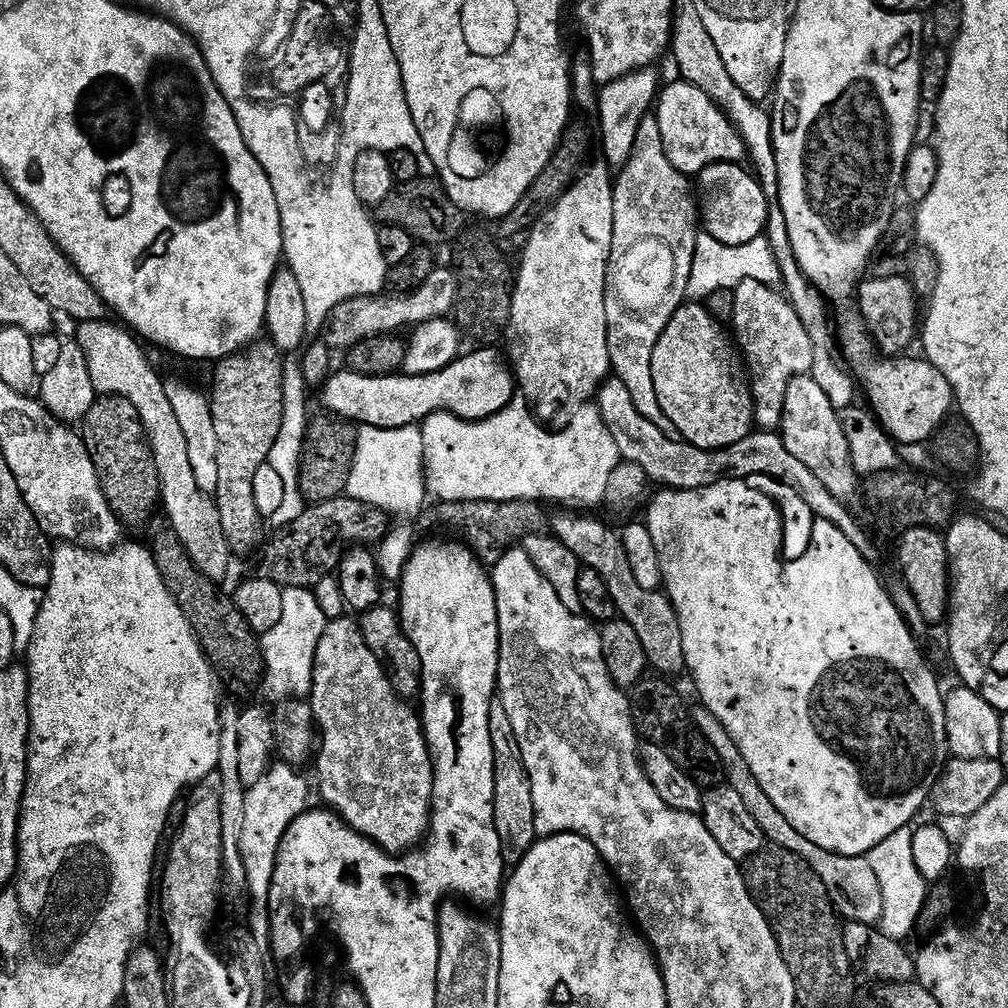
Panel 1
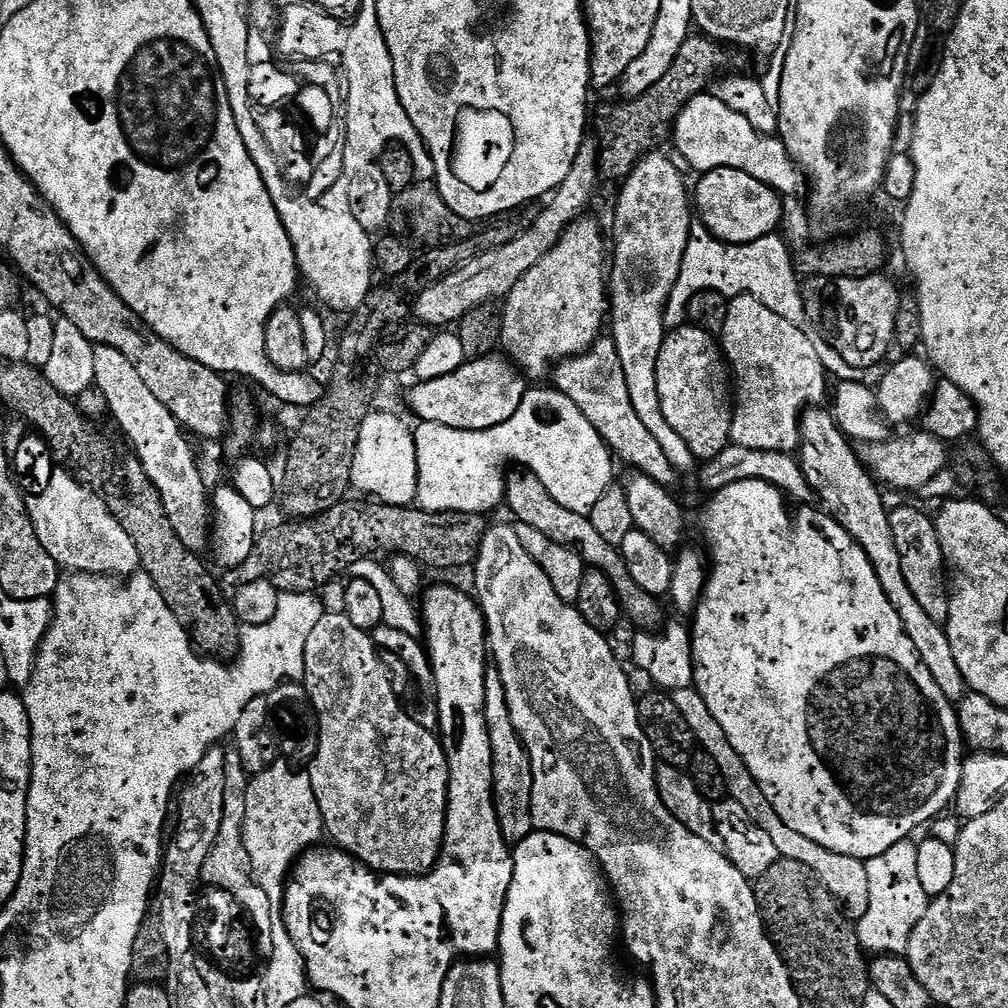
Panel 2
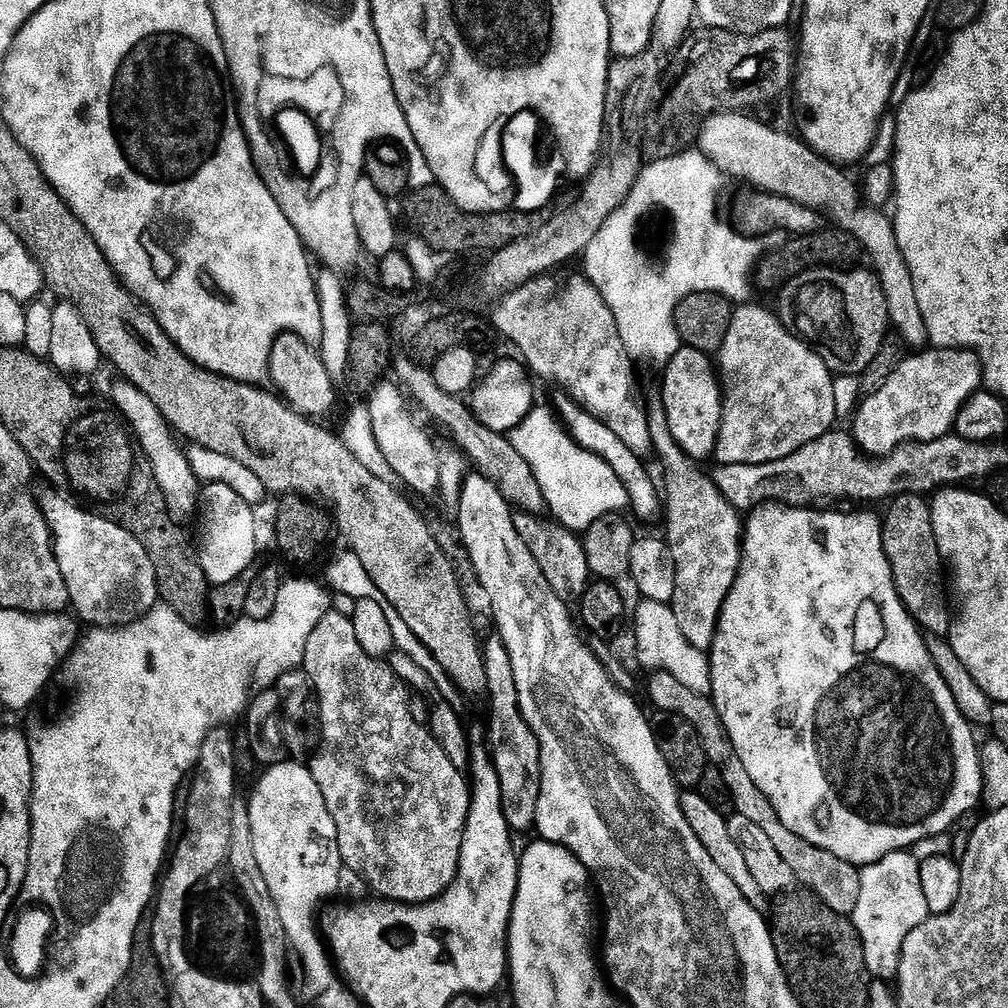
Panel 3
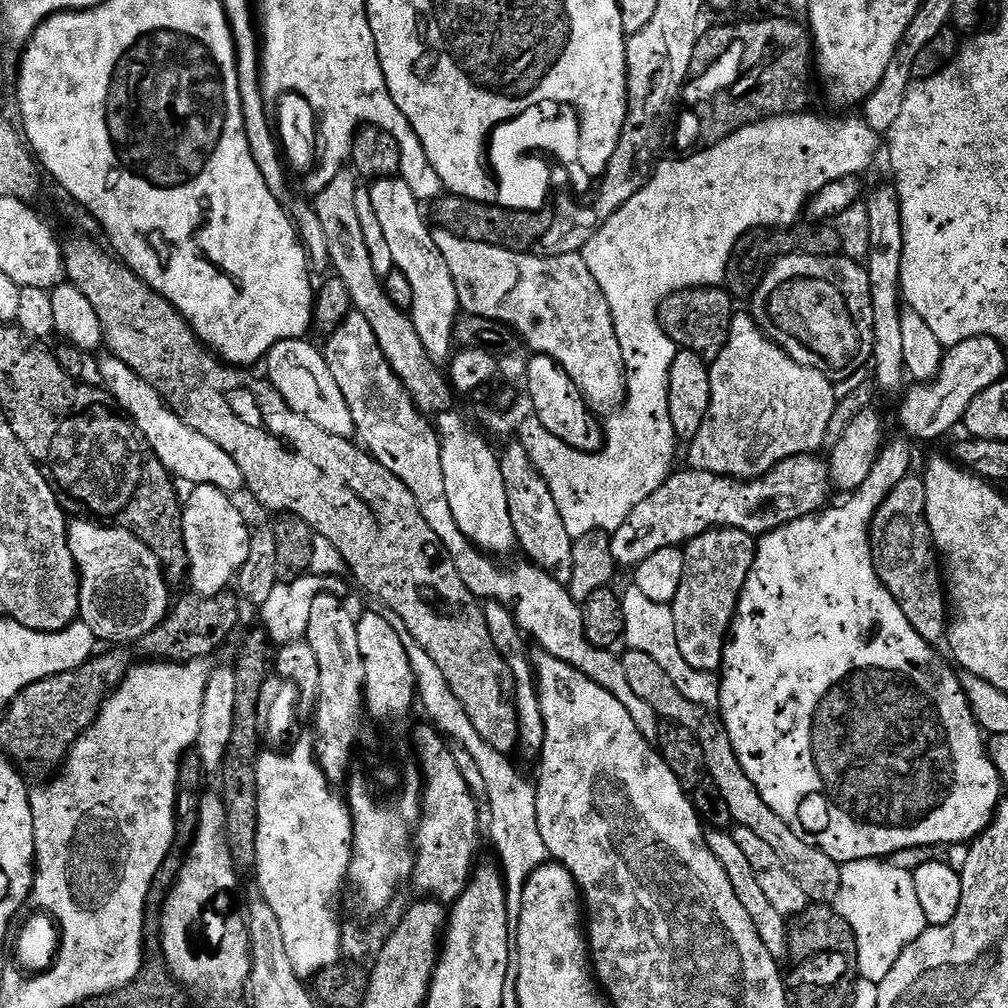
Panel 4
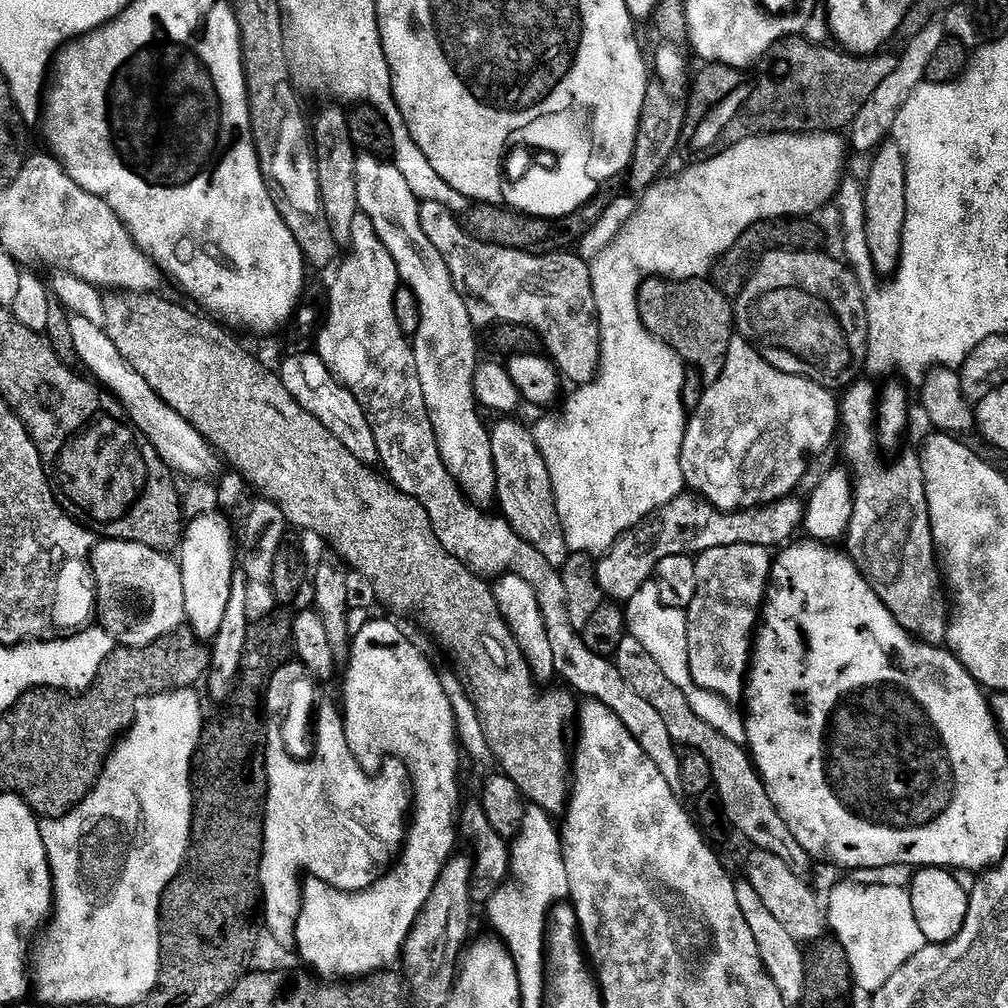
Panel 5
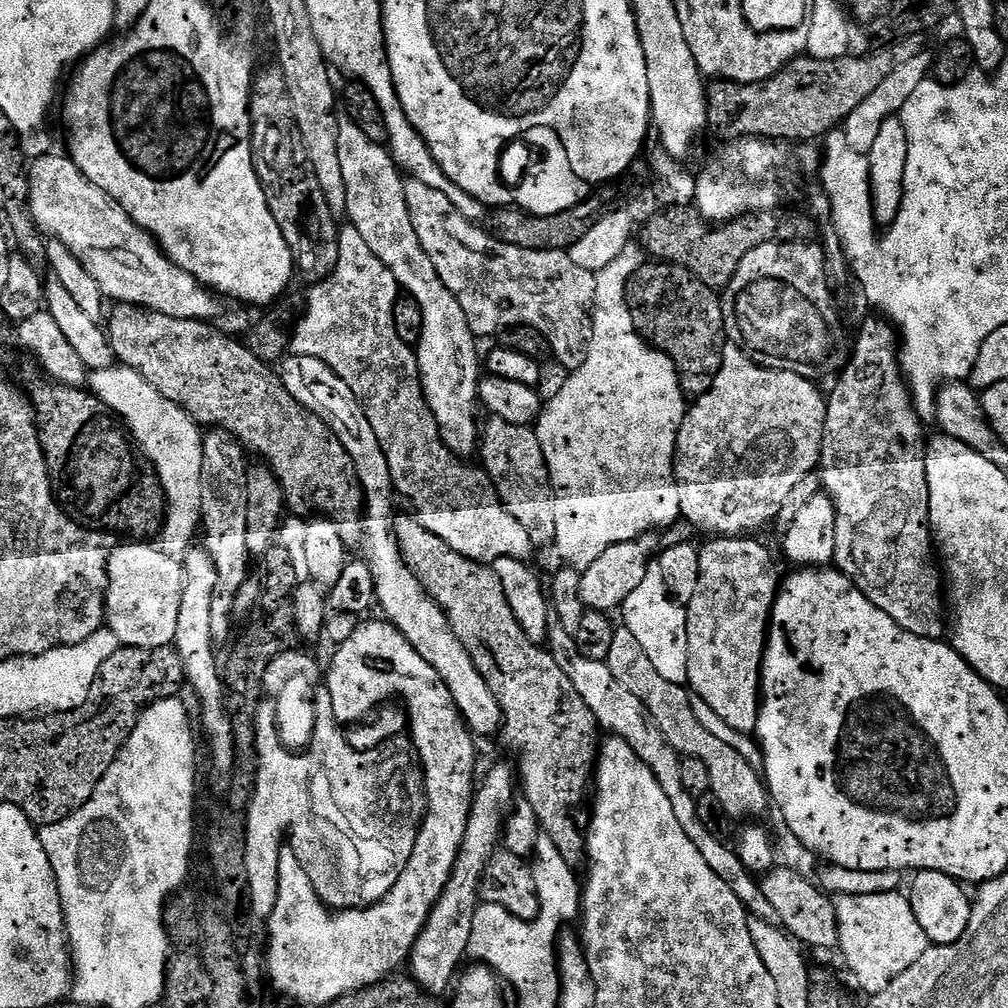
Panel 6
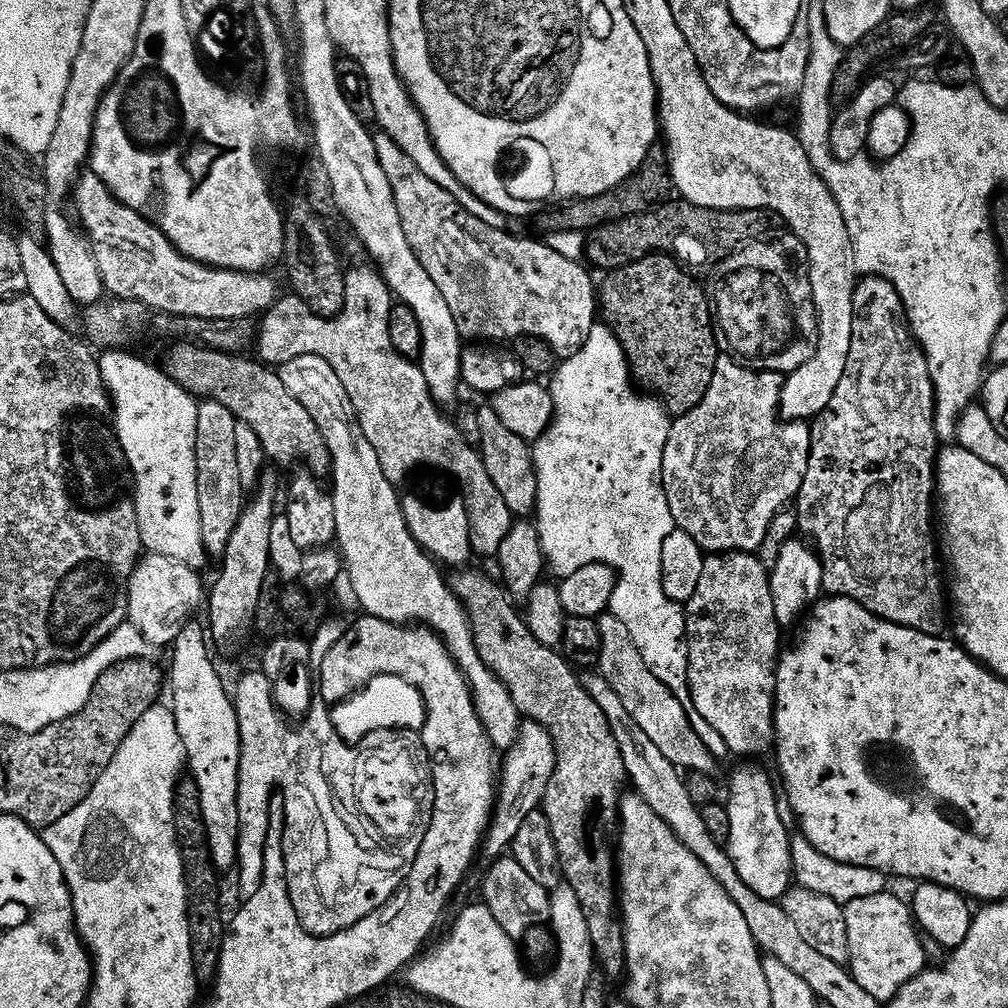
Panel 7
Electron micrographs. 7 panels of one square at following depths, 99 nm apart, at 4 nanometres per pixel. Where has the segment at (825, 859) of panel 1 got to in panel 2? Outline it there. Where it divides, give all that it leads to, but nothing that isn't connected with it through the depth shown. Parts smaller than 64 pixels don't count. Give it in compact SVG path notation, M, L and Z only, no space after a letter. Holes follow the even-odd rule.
M695 687L673 692L671 697L674 706L678 706L682 718L686 718L695 743L703 751L710 753L714 762L718 762L722 775L726 778L728 796L736 800L738 806L743 806L746 814L750 814L750 818L754 818L754 822L758 822L762 830L766 830L766 834L770 834L774 846L783 859L802 862L802 866L810 866L810 870L814 870L822 886L830 890L830 894L836 899L845 916L853 922L859 922L862 914L866 914L870 906L870 878L866 878L865 861L850 858L846 854L834 854L834 850L826 850L826 846L818 846L818 842L810 842L810 838L802 838L802 834L790 830L790 826L786 826L782 818L778 818L774 806L770 806L762 786L756 781L754 774L750 774L750 766L742 762L742 754L738 754L738 750L730 746L730 738L726 738L726 730L722 730L718 718L710 714L710 706L706 706L706 698L702 698L702 694L696 691Z

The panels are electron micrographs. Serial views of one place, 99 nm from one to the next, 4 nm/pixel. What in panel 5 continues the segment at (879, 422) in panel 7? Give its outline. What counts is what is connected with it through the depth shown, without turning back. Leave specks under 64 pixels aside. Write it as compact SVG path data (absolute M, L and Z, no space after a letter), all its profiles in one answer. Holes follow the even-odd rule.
M856 382L843 393L839 401L840 424L848 427L848 437L842 440L842 452L845 457L856 460L854 480L854 510L850 518L850 526L846 533L847 551L856 554L860 548L859 563L868 578L868 585L882 598L882 602L894 614L896 621L905 628L910 635L916 637L923 644L943 645L948 638L948 617L950 604L946 599L945 589L942 587L942 573L936 555L936 547L932 541L932 527L930 514L926 502L926 482L922 474L919 455L901 455L896 465L889 472L884 472L880 460L876 457L876 401L878 399L877 385L860 384Z

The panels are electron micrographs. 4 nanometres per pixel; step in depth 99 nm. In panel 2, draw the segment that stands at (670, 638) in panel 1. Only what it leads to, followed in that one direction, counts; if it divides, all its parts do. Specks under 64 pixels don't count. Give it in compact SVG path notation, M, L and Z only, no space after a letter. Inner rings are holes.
M527 470L512 471L509 471L506 476L506 508L517 516L515 519L526 526L534 526L534 530L546 534L546 538L562 546L575 548L583 558L585 565L591 566L595 571L604 572L606 578L610 578L620 599L620 607L626 613L627 619L629 616L634 623L640 624L636 626L644 630L659 629L666 620L664 608L660 605L663 603L657 597L646 594L646 590L642 590L642 586L634 582L619 547L606 542L606 539L598 534L598 529L588 514L566 510L566 506L562 506L562 502L552 497L550 490L542 486L542 482L535 474Z

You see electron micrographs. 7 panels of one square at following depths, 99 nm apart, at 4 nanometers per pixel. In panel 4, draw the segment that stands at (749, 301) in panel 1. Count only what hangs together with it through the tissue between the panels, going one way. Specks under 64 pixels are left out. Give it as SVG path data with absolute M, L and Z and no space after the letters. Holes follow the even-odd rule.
M740 314L733 315L732 325L730 326L730 338L726 342L726 346L722 350L722 354L718 354L716 360L711 361L708 373L710 374L710 406L706 418L702 422L702 430L698 430L698 434L687 445L688 460L693 469L697 472L709 472L710 474L718 474L719 476L730 476L733 480L747 482L749 480L757 480L759 476L764 476L770 470L774 470L782 462L786 462L795 456L807 456L809 454L819 453L823 446L823 439L827 432L827 426L830 418L834 414L836 403L838 401L838 393L836 394L833 381L824 376L818 370L807 368L806 366L798 366L798 362L794 362L794 358L788 355L783 348L779 348L772 339L765 334L760 327L752 321L751 315Z

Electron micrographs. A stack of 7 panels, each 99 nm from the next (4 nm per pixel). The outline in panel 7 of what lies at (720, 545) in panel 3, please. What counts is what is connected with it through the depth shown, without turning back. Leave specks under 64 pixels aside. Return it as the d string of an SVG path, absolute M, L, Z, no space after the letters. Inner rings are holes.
M712 554L705 559L698 590L686 605L691 707L718 730L729 753L748 756L744 758L771 753L776 739L776 669L782 629L774 614L771 581L759 555Z

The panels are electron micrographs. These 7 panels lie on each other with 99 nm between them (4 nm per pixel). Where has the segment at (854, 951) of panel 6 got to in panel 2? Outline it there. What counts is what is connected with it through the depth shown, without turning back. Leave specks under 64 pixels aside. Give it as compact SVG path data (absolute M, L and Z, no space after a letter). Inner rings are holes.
M911 839L903 840L890 846L886 854L878 854L878 858L867 861L866 878L870 878L870 906L855 925L860 947L868 954L898 956L907 953L910 934L914 926L922 922L922 914L926 914L930 903L918 878L916 844Z

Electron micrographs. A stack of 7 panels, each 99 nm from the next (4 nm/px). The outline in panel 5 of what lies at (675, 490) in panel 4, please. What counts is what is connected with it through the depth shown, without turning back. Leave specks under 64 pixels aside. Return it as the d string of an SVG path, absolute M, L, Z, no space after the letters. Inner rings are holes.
M696 494L675 496L670 503L646 516L635 531L630 530L621 535L614 546L603 553L602 560L597 561L596 578L603 595L618 602L632 599L646 580L653 577L662 558L695 557L718 546L745 544L776 550L787 545L795 537L792 535L801 531L806 511L805 501L795 500L794 497L788 494L754 508L723 512Z

